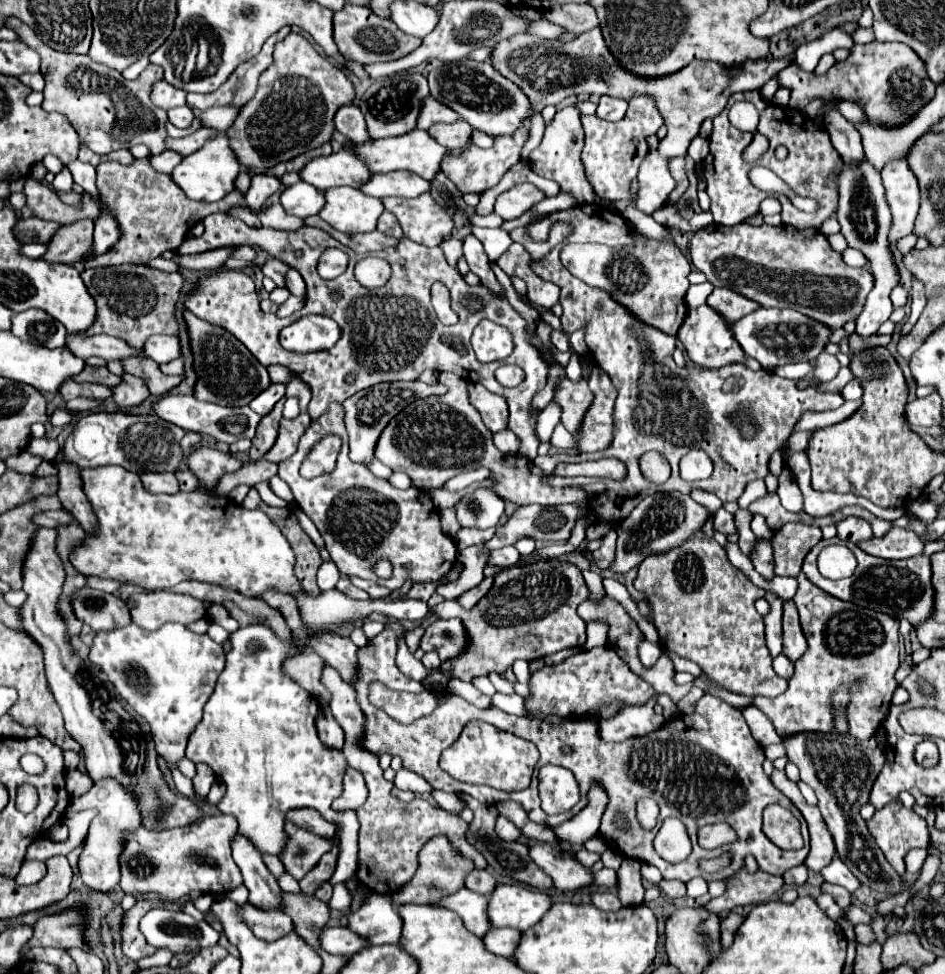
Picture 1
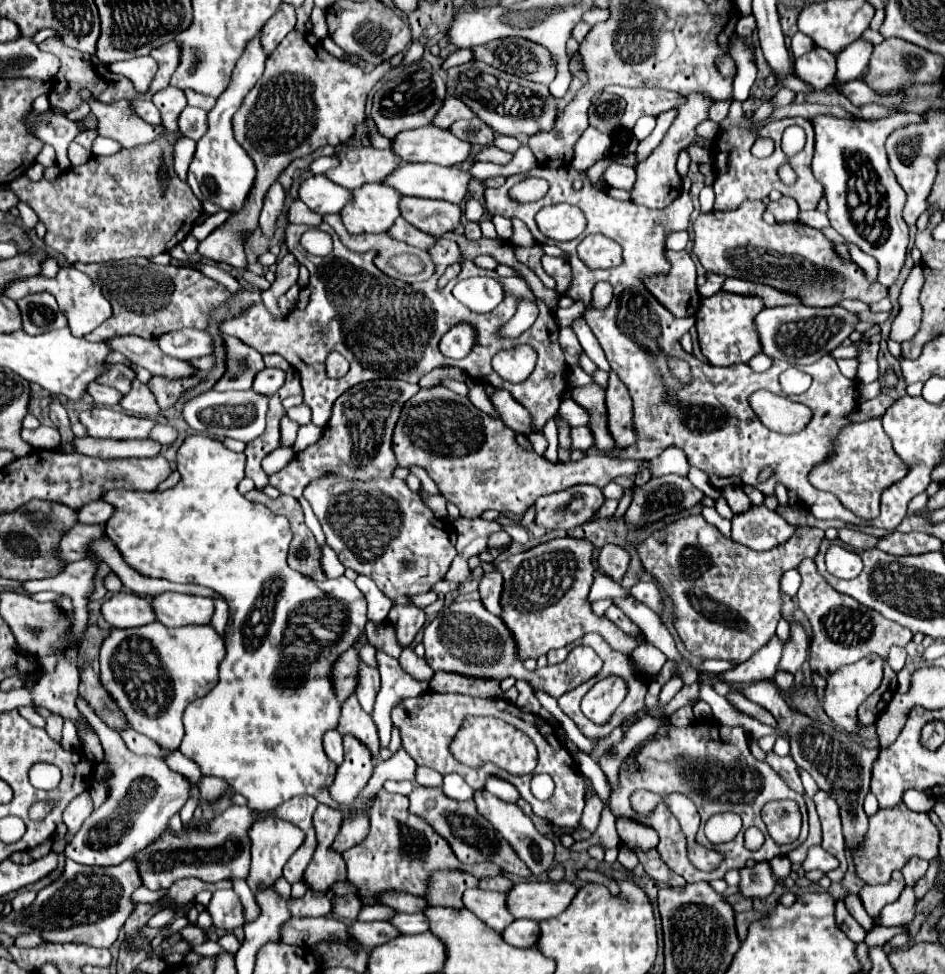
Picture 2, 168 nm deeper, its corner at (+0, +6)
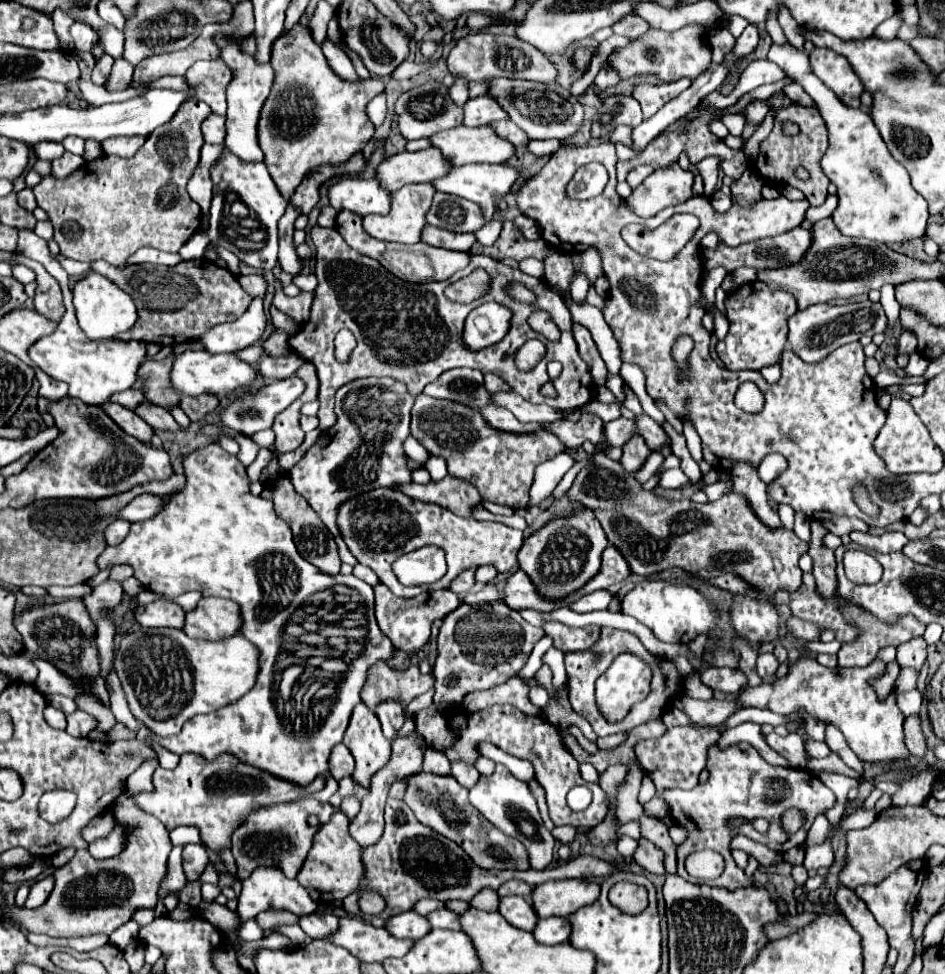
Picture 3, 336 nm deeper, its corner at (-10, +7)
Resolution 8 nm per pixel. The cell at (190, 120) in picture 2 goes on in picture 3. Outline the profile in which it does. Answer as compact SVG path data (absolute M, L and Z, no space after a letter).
M211 112L205 118L205 124L201 124L201 132L203 132L203 140L209 144L223 144L225 140L225 118Z

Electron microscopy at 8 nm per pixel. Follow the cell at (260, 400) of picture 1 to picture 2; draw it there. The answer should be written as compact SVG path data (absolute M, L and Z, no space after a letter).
M263 369L255 375L257 379L253 381L253 389L259 391L259 393L265 393L265 395L273 395L285 381L285 371L281 369Z

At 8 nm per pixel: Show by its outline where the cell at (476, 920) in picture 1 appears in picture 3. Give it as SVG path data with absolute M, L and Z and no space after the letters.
M505 896L499 898L499 908L497 912L515 928L519 930L533 930L535 922L537 922L537 914L531 906L529 900L521 898L521 896Z

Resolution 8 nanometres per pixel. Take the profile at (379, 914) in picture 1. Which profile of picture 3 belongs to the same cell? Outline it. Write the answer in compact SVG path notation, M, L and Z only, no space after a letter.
M439 908L439 910L433 910L427 914L429 918L429 924L433 928L449 928L449 930L459 930L459 922L457 922L457 914L455 912L449 912L445 908Z

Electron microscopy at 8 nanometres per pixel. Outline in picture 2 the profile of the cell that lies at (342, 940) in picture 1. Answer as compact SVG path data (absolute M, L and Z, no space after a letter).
M355 921L351 925L351 935L363 943L363 947L373 949L377 945L383 945L399 935L399 929L389 921Z

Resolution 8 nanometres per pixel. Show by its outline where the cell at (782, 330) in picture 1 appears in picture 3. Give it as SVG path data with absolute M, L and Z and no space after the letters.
M871 300L845 306L815 304L805 310L797 310L793 316L789 316L787 326L789 326L787 346L803 362L821 362L821 358L827 358L833 350L837 350L837 346L859 340L865 334L873 336L877 332L883 332L887 328L887 316L881 302L871 302Z

